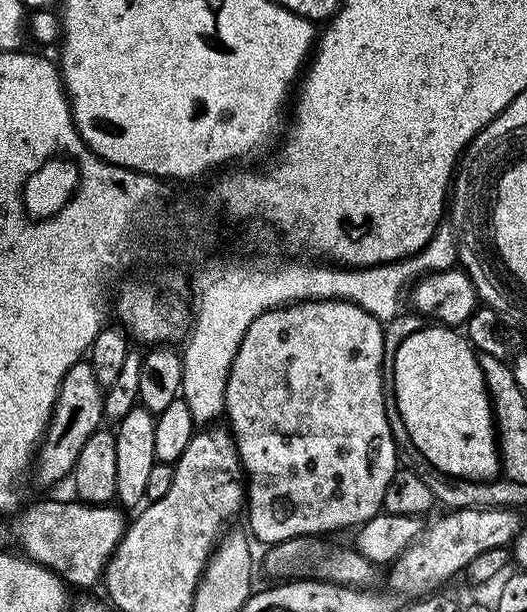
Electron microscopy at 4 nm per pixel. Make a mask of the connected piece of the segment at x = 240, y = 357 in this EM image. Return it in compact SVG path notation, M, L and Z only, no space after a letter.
M304 299L303 302L289 303L287 306L276 307L273 310L268 310L253 320L246 328L246 332L241 338L241 343L238 344L237 354L234 356L232 367L229 370L228 383L225 388L225 404L224 414L227 429L232 435L232 439L236 441L236 451L240 457L240 465L243 473L246 475L246 514L248 510L248 526L252 529L251 537L258 541L264 542L263 544L275 544L277 542L285 542L291 538L308 538L309 536L324 536L327 530L344 530L347 526L351 528L359 528L365 522L369 522L375 514L381 513L384 504L384 492L386 484L396 475L398 463L396 463L396 442L392 439L392 426L388 423L388 410L384 407L384 390L386 394L386 378L380 375L380 369L385 369L386 354L384 358L384 330L381 327L381 321L376 319L373 314L366 312L362 307L355 305L352 302L342 301L340 299Z

